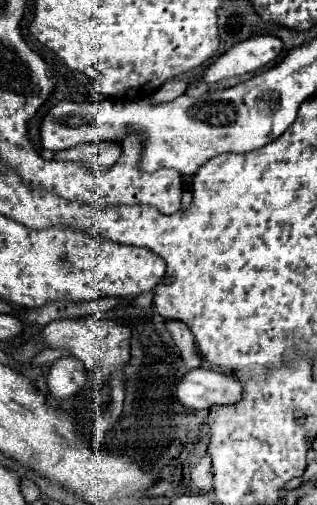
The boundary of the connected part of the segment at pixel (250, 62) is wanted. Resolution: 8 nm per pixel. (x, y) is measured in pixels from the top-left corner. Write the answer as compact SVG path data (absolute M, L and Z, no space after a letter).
M276 36L248 38L236 44L234 48L230 48L228 52L224 52L222 56L218 56L216 62L212 62L206 68L202 82L214 84L218 80L240 76L256 68L262 68L264 64L272 62L282 52L282 46L284 46L282 40Z

